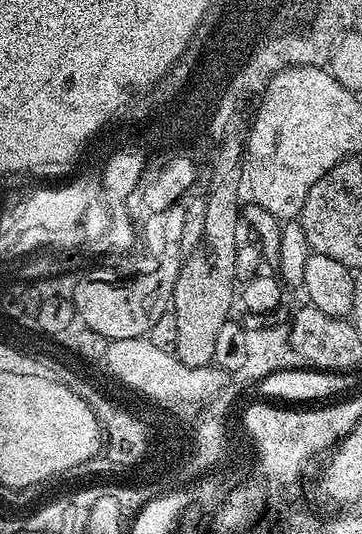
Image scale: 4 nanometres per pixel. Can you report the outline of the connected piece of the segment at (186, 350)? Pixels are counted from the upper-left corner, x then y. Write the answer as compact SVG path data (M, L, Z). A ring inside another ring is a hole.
M198 248L192 249L191 255L188 253L184 257L169 307L177 320L177 340L173 349L182 364L197 368L214 363L217 332L221 332L221 324L232 317L231 301L234 303L236 298L235 265L227 262L227 258L203 254Z

